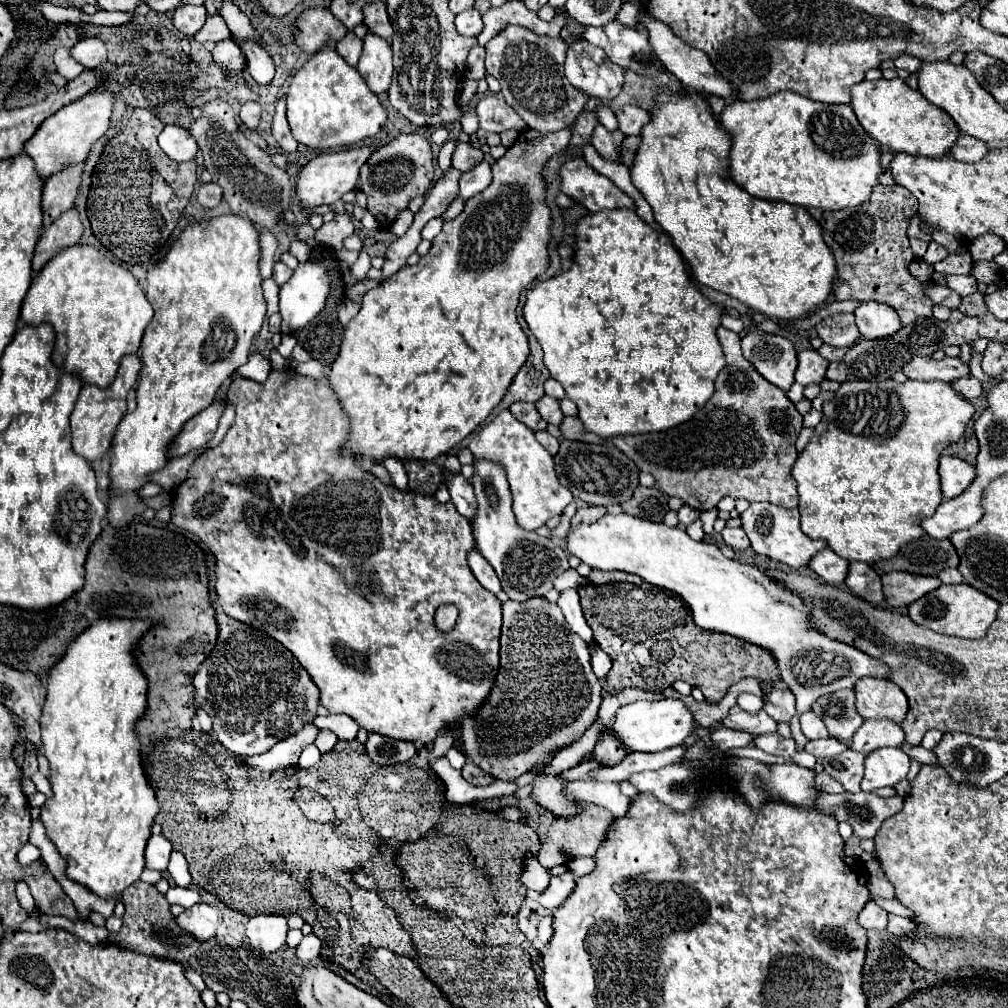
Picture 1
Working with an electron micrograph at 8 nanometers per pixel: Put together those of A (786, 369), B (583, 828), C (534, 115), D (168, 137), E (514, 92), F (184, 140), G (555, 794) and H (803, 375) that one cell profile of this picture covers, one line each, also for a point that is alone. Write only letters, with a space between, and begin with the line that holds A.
A
B
C E
D F
G
H

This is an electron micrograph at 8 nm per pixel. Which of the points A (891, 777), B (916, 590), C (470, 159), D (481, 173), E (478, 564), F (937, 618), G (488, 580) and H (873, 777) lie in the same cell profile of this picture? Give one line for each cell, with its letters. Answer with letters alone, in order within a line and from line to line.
A H
B
C
D
E G
F

